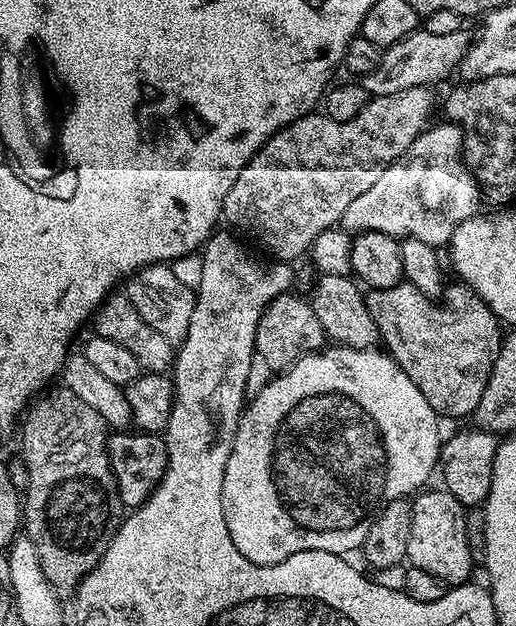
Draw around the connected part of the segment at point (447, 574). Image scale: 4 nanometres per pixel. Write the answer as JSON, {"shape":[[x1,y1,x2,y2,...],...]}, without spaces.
{"shape":[[419,491,410,505,412,534,408,534,406,560,447,586,467,583,471,579,470,567,475,567,476,564,472,554,468,554,468,542,464,538,467,509,463,508,462,503,451,492,430,491]]}

